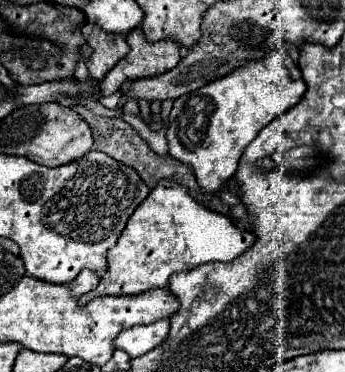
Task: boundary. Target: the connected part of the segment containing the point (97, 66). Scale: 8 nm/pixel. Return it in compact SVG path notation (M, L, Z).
M89 22L83 26L83 36L87 44L93 48L93 56L87 62L89 76L101 82L105 74L129 52L129 46L125 42L125 36L101 32L97 24L89 24Z

